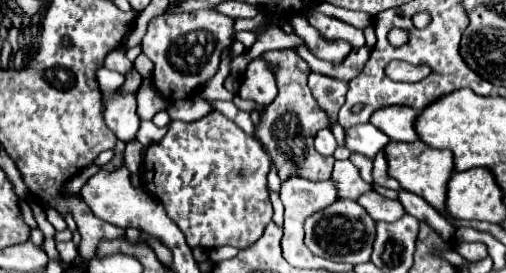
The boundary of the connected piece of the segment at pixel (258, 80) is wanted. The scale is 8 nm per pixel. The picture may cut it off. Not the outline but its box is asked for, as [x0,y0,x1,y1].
[238,58,278,106]

